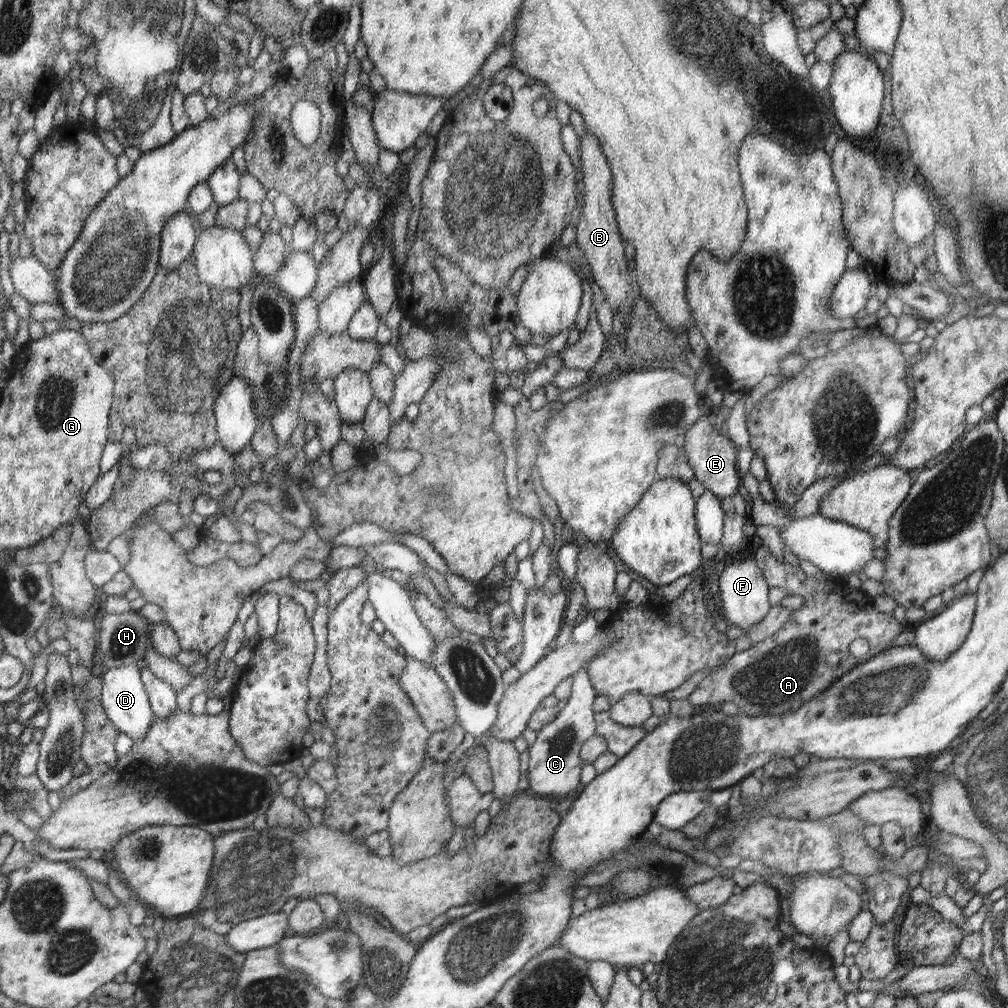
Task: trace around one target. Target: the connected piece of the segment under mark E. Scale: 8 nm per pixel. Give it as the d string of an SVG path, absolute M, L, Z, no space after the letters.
M708 416L700 418L690 430L683 434L684 448L687 457L694 471L694 479L704 485L705 490L713 491L719 499L728 498L730 494L736 492L738 484L740 484L740 476L738 476L738 468L736 468L736 454L738 448L732 440L728 440L728 436L722 436L714 430L714 426L710 424Z

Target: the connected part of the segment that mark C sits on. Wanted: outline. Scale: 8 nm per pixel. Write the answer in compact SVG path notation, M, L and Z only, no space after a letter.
M586 667L574 674L573 678L572 692L565 709L552 723L537 732L536 741L528 748L529 794L561 800L576 794L576 788L580 786L580 771L585 765L581 758L581 749L596 735L597 714L593 710L593 704L598 695L588 678Z

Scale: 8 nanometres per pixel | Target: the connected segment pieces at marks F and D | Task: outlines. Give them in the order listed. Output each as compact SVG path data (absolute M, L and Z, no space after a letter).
M739 558L731 564L720 568L719 588L722 598L723 617L728 621L729 625L740 626L742 630L752 629L754 625L760 624L769 614L774 606L774 598L770 598L770 590L774 590L774 586L770 586L769 579L765 577L764 571L758 566L756 558L742 559Z
M135 662L128 666L101 672L101 678L104 680L104 692L101 694L99 702L115 729L126 732L134 742L146 737L156 718L149 700L149 692L146 691L145 684L141 680L141 667L142 662Z

